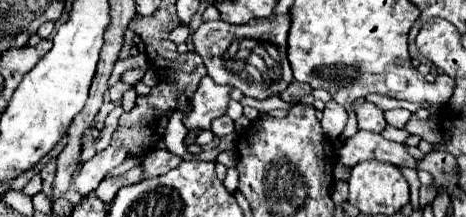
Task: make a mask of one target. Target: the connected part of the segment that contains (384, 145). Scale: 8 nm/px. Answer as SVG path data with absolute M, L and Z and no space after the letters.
M358 131L354 137L346 139L344 147L338 151L338 157L346 167L354 167L356 163L368 159L378 159L396 167L414 167L416 163L416 159L412 161L412 155L406 153L404 145L388 141L374 131Z

